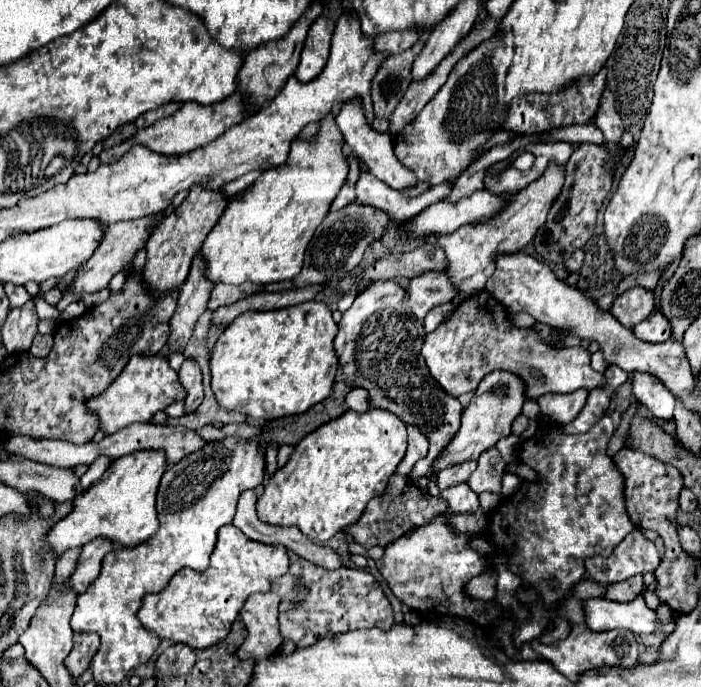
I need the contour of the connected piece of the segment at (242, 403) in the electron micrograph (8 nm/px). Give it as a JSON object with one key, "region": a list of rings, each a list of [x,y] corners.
{"region":[[[302,302],[302,304],[296,304],[296,306],[288,306],[288,308],[280,308],[280,310],[270,310],[270,312],[246,312],[242,316],[238,316],[222,334],[220,338],[216,340],[214,344],[214,350],[212,350],[212,358],[210,358],[210,372],[212,372],[212,392],[218,400],[218,404],[226,410],[236,410],[244,416],[250,416],[250,418],[256,418],[256,420],[274,420],[274,418],[280,418],[280,416],[292,416],[292,414],[302,414],[306,412],[308,408],[312,408],[314,404],[322,402],[326,396],[330,396],[332,392],[332,384],[334,384],[334,376],[336,374],[330,374],[330,368],[336,364],[336,370],[338,370],[338,362],[336,362],[336,354],[334,354],[334,336],[338,332],[338,324],[332,320],[332,312],[330,308],[324,304],[324,302]]]}

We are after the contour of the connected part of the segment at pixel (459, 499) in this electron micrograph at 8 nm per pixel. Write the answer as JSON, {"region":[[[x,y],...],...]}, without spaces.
{"region":[[[468,484],[454,486],[446,492],[442,492],[442,498],[446,498],[452,514],[474,514],[480,508],[478,494],[474,494]]]}

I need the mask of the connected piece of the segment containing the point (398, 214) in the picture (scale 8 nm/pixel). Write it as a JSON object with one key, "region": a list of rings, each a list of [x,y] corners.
{"region":[[[364,170],[356,182],[356,202],[376,206],[388,212],[394,222],[402,222],[402,218],[412,218],[418,210],[430,206],[430,202],[438,202],[440,198],[450,194],[450,186],[434,186],[416,198],[408,198],[398,190],[392,190],[386,182],[380,182],[372,172]]]}

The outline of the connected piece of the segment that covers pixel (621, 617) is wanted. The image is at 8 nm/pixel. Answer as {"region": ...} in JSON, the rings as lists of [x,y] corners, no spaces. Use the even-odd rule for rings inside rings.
{"region":[[[653,572],[644,574],[644,590],[632,602],[612,602],[608,598],[588,598],[584,600],[586,626],[594,632],[626,628],[634,634],[650,634],[656,630],[656,612],[644,604],[643,594],[655,580]]]}

